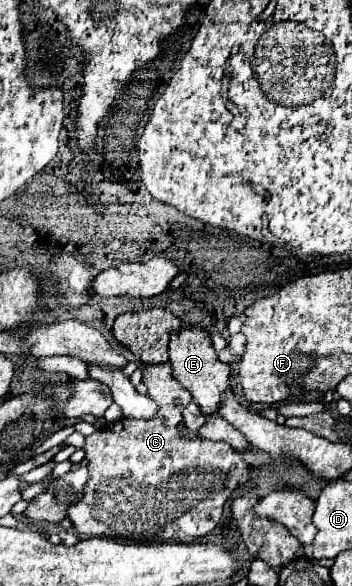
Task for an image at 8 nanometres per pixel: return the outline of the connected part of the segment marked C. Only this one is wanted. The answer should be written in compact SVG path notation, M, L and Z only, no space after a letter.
M169 362L147 366L143 370L143 384L147 386L147 396L157 402L159 410L149 420L121 418L107 424L85 438L85 458L89 468L87 486L83 498L67 510L75 532L105 538L127 538L133 542L195 542L197 538L209 534L221 520L223 506L231 492L253 480L253 468L247 464L239 452L235 452L227 442L213 442L197 436L197 432L179 430L181 412L191 402L191 394L173 376Z

